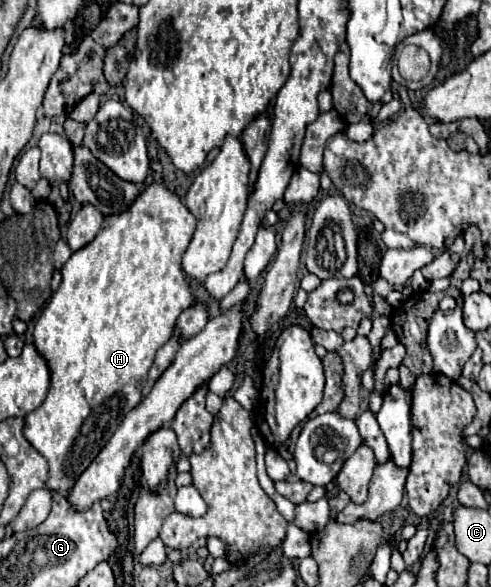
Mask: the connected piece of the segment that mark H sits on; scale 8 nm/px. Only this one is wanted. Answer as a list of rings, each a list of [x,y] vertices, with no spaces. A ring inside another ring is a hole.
[[[154,181],[152,185],[148,185],[146,189],[142,189],[138,193],[138,197],[128,205],[128,209],[124,213],[106,215],[100,233],[86,247],[74,251],[72,257],[62,267],[62,283],[56,289],[56,293],[52,295],[50,303],[46,305],[46,309],[42,311],[42,315],[36,321],[36,327],[34,327],[34,345],[40,351],[40,355],[46,359],[46,363],[48,363],[48,367],[52,371],[52,383],[50,383],[50,391],[48,391],[48,397],[44,399],[44,403],[36,411],[26,415],[26,429],[24,429],[24,437],[30,441],[30,445],[34,449],[38,449],[46,457],[46,461],[50,465],[50,477],[48,477],[46,487],[50,487],[52,491],[56,491],[60,495],[66,495],[70,491],[70,487],[74,485],[74,479],[78,479],[78,475],[92,463],[92,459],[100,453],[100,449],[106,445],[110,435],[118,429],[122,419],[142,401],[142,387],[146,385],[148,369],[154,363],[156,351],[174,335],[174,327],[176,327],[178,315],[186,307],[190,307],[192,301],[194,301],[194,293],[192,293],[190,281],[188,281],[188,277],[186,277],[186,273],[184,273],[184,269],[180,265],[180,259],[182,259],[186,247],[190,245],[194,229],[196,229],[196,217],[184,205],[184,201],[174,191],[170,191],[164,185],[164,181]],[[110,397],[114,397],[114,409],[108,411],[106,403],[108,403]]]

